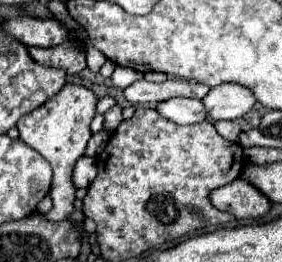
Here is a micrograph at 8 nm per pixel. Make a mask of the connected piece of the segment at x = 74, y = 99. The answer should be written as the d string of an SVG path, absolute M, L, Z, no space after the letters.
M65 84L53 100L47 100L41 108L35 108L29 112L29 116L21 118L17 122L19 138L37 150L53 168L53 184L51 184L51 200L53 200L53 210L47 214L41 214L41 218L47 218L51 222L61 222L73 212L73 202L75 202L75 184L73 184L73 168L75 162L85 154L85 146L91 138L91 120L95 116L95 106L97 106L97 96L93 90L79 86L79 84Z

